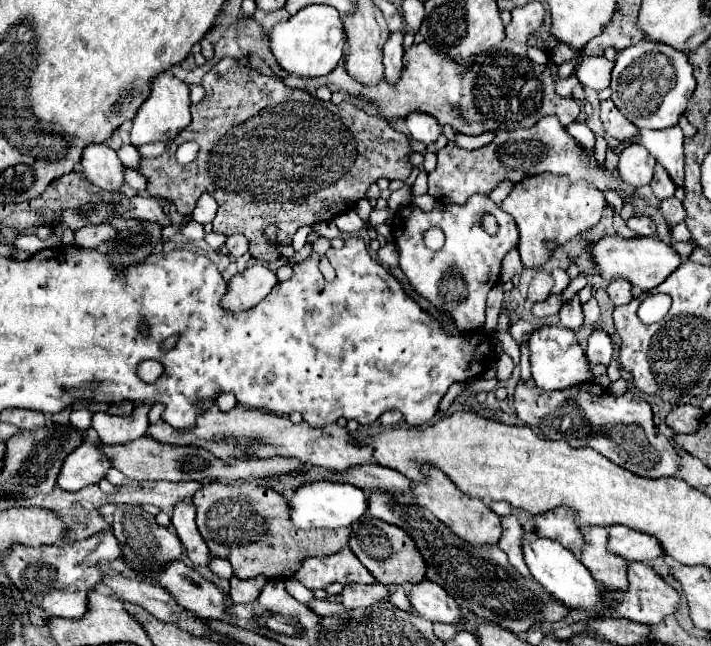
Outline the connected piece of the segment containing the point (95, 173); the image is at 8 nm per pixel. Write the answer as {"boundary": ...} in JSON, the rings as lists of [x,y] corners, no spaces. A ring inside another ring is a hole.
{"boundary":[[[103,143],[85,147],[81,157],[81,173],[87,181],[105,191],[115,191],[123,185],[123,165],[117,153]]]}

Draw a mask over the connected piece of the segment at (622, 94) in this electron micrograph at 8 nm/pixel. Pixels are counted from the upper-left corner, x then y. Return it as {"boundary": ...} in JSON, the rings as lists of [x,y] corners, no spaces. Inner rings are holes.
{"boundary":[[[643,39],[643,43],[631,45],[617,53],[615,67],[611,73],[611,101],[617,105],[617,109],[639,129],[667,129],[679,123],[679,117],[687,109],[687,101],[695,91],[695,77],[693,67],[683,51],[675,51],[671,45],[661,41]],[[647,53],[665,53],[671,57],[671,63],[675,67],[675,85],[661,97],[661,105],[657,107],[657,63],[653,63]]]}

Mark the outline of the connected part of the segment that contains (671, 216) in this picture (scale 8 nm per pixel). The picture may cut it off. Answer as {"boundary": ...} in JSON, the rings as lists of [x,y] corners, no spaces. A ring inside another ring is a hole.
{"boundary":[[[665,199],[665,201],[661,201],[659,213],[661,213],[661,217],[667,221],[669,227],[675,227],[677,223],[685,221],[685,217],[687,217],[687,211],[685,211],[685,207],[681,205],[679,199]]]}

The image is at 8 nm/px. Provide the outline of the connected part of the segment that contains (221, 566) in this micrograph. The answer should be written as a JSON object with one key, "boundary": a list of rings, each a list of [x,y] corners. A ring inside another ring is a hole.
{"boundary":[[[211,559],[211,567],[209,567],[217,577],[221,579],[231,579],[233,577],[233,567],[231,563],[223,561],[223,559]]]}

